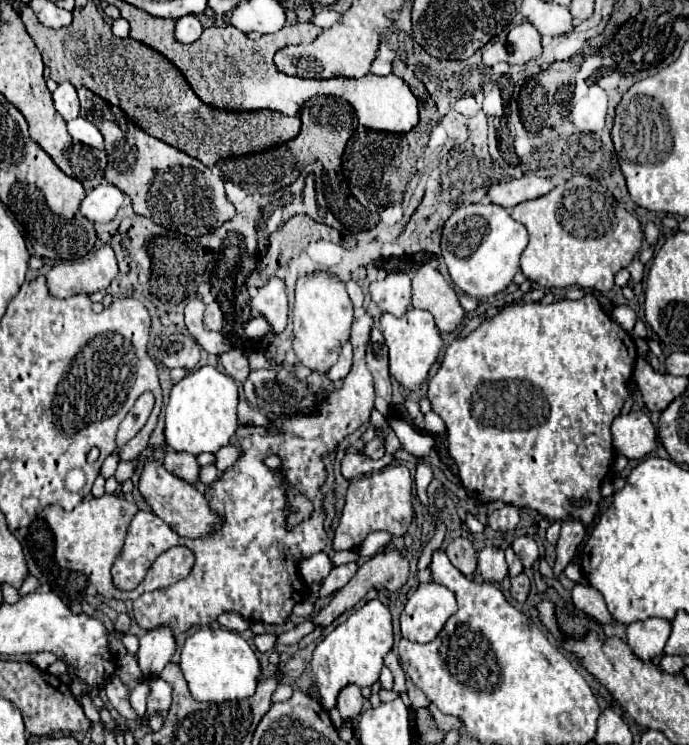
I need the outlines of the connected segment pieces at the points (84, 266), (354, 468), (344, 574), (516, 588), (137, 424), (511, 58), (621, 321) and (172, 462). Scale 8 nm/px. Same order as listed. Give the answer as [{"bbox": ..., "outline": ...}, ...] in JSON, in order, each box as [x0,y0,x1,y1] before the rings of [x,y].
[{"bbox":[47,244,117,298],"outline":[[[103,244],[91,258],[53,266],[47,272],[47,286],[57,298],[93,294],[97,290],[105,290],[117,272],[115,250],[109,244]]]},{"bbox":[341,454,395,480],"outline":[[[345,454],[343,462],[341,462],[341,472],[347,480],[351,478],[357,478],[361,474],[369,474],[369,472],[375,472],[375,470],[381,470],[385,466],[389,466],[391,462],[395,460],[393,454],[385,454],[381,460],[371,460],[367,454]]]},{"bbox":[319,562,359,598],"outline":[[[349,562],[349,564],[341,564],[341,566],[335,566],[329,576],[321,582],[321,588],[319,588],[319,598],[327,598],[331,596],[333,592],[341,590],[351,578],[353,574],[359,570],[359,564],[357,562]]]},{"bbox":[509,572,529,602],"outline":[[[523,572],[519,576],[515,576],[515,578],[511,578],[511,590],[509,592],[511,592],[511,596],[515,600],[525,602],[525,598],[529,594],[529,578]]]},{"bbox":[117,392,155,446],"outline":[[[143,392],[135,406],[127,412],[117,432],[117,446],[125,446],[146,424],[154,407],[155,398],[151,392]]]},{"bbox":[499,22,541,64],"outline":[[[523,22],[507,34],[507,54],[499,58],[499,62],[507,64],[525,64],[537,56],[541,56],[541,36],[537,28],[529,22]]]},{"bbox":[613,306,635,332],"outline":[[[615,306],[615,310],[613,310],[613,318],[615,318],[615,322],[619,324],[619,326],[623,326],[623,330],[627,330],[627,332],[631,332],[633,330],[633,326],[635,326],[635,312],[629,308],[629,306]]]},{"bbox":[163,450,199,484],"outline":[[[169,450],[169,452],[165,454],[165,458],[163,458],[163,466],[165,466],[171,474],[187,480],[189,484],[193,484],[193,482],[199,480],[199,464],[197,464],[195,456],[187,454],[187,452]]]}]

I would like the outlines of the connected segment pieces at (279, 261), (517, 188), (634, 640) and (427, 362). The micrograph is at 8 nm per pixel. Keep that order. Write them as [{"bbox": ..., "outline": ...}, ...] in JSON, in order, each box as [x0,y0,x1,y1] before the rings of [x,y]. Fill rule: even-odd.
[{"bbox":[249,216,343,288],"outline":[[[293,216],[285,222],[279,230],[275,230],[269,236],[269,250],[265,258],[259,262],[257,270],[249,278],[251,288],[263,286],[269,276],[273,276],[281,266],[285,266],[293,256],[297,256],[301,250],[307,248],[307,244],[313,240],[331,240],[331,242],[343,242],[343,236],[325,224],[315,222],[309,216]]]},{"bbox":[487,174,555,210],"outline":[[[527,174],[527,176],[521,176],[517,180],[503,182],[503,184],[497,184],[493,188],[489,188],[487,196],[491,198],[491,202],[495,202],[495,204],[499,204],[499,206],[503,206],[507,210],[511,210],[513,206],[517,206],[521,202],[545,196],[553,188],[555,188],[555,184],[551,182],[551,178]]]},{"bbox":[627,618,671,660],"outline":[[[647,618],[639,622],[631,622],[627,626],[627,642],[633,646],[639,658],[653,660],[663,654],[663,646],[667,642],[669,632],[671,632],[671,624],[667,620]]]},{"bbox":[381,308,443,390],"outline":[[[409,308],[403,318],[395,318],[393,314],[383,314],[381,316],[381,332],[385,336],[385,344],[389,346],[389,366],[391,366],[391,376],[407,390],[419,390],[421,384],[427,380],[427,374],[431,366],[435,364],[443,340],[439,334],[439,328],[435,326],[435,320],[431,312],[427,310],[415,310]]]}]

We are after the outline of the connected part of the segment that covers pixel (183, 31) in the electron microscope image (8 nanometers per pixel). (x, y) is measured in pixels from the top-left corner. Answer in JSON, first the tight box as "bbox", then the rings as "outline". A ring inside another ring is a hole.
{"bbox":[175,14,203,44],"outline":[[[193,14],[179,18],[175,24],[175,40],[177,42],[185,42],[185,44],[195,42],[201,36],[201,32],[203,32],[203,26],[201,26],[199,18]]]}

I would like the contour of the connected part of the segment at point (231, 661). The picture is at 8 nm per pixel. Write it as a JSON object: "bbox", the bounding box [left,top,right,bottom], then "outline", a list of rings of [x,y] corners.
{"bbox":[181,628,261,702],"outline":[[[201,628],[191,634],[181,652],[181,670],[189,682],[189,690],[199,702],[243,700],[255,694],[261,676],[261,664],[251,646],[231,630]]]}

